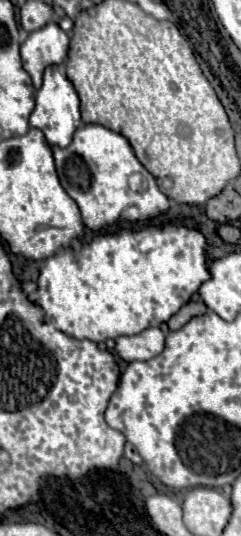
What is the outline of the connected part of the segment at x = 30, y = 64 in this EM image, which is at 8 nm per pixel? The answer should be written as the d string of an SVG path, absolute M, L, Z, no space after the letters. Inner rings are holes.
M52 20L44 28L30 32L26 42L20 48L24 70L32 78L34 90L42 84L42 72L50 64L62 64L68 52L68 34L60 30L60 26Z

